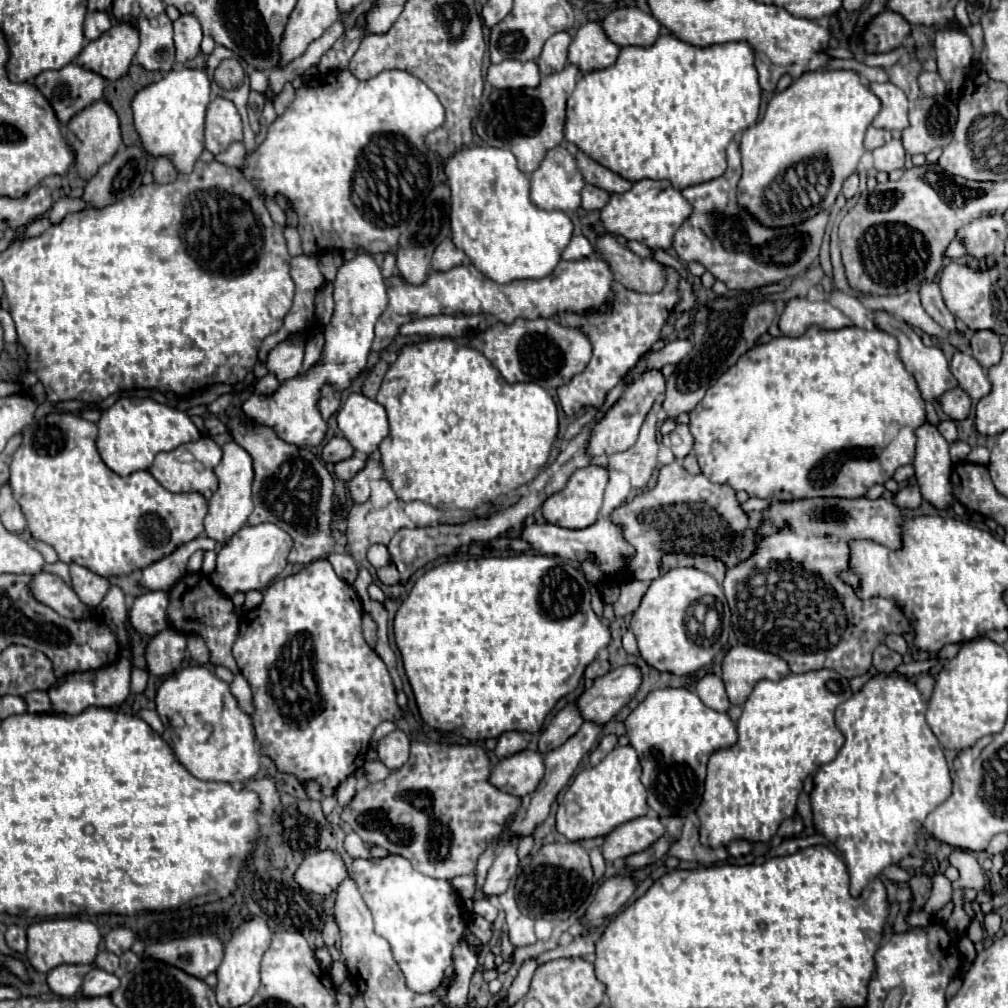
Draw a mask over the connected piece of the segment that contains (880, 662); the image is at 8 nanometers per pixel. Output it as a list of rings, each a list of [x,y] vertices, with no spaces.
[[[878,646],[874,650],[874,668],[878,672],[892,672],[900,664],[900,654],[892,652],[888,646]]]

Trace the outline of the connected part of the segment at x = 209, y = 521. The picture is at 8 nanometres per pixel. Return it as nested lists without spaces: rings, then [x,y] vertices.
[[[228,442],[222,446],[222,460],[220,464],[216,466],[216,476],[218,476],[218,490],[216,494],[210,498],[208,502],[208,514],[206,514],[206,520],[204,520],[204,526],[206,526],[206,536],[220,542],[220,544],[226,544],[228,538],[232,538],[232,534],[236,534],[248,520],[250,512],[252,512],[252,478],[254,478],[254,470],[252,470],[252,458],[250,454],[240,448],[236,442]]]

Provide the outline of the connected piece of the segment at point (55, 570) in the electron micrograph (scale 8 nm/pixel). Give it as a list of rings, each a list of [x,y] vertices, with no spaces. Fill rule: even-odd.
[[[54,562],[54,564],[44,564],[44,570],[46,572],[50,572],[50,574],[58,574],[58,576],[62,576],[68,584],[70,584],[70,576],[68,576],[68,564],[64,564],[64,562]]]

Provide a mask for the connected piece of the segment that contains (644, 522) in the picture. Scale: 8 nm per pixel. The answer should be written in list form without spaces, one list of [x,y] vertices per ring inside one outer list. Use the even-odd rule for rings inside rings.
[[[672,462],[660,470],[658,476],[658,486],[652,490],[642,492],[640,496],[636,496],[632,502],[616,508],[612,512],[612,520],[616,524],[620,524],[624,528],[624,536],[626,540],[636,548],[636,556],[630,560],[628,572],[624,572],[624,576],[620,576],[618,580],[654,580],[660,572],[660,558],[664,552],[694,552],[694,554],[710,554],[720,558],[726,568],[736,566],[740,560],[748,558],[754,548],[756,548],[756,528],[748,526],[748,518],[746,514],[740,510],[740,504],[736,500],[736,494],[730,486],[720,486],[710,482],[704,474],[688,474],[680,462]]]

